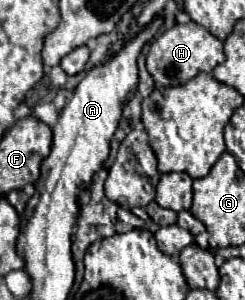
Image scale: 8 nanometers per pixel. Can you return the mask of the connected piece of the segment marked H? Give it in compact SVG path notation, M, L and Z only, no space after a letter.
M190 21L190 23L184 23L184 25L174 25L172 29L166 29L158 39L152 41L150 51L146 55L146 67L148 67L148 73L154 77L154 81L158 85L170 87L170 85L186 83L202 71L212 73L212 69L216 65L220 65L224 59L226 57L224 57L222 41L216 39L202 25Z

